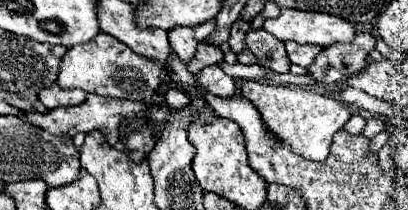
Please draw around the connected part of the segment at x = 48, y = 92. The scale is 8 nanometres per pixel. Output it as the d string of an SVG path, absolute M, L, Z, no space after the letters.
M49 86L43 88L43 92L39 92L39 102L45 108L59 108L59 106L77 106L85 102L85 92L83 90L61 90L59 86Z

